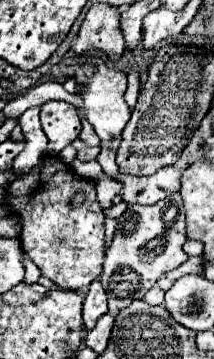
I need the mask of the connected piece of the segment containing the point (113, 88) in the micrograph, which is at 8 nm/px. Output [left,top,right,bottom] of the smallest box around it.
[75,56,131,146]

